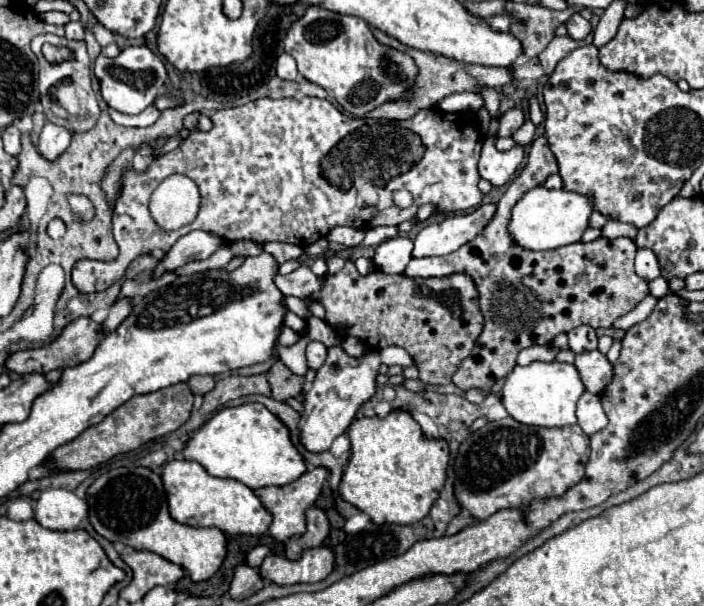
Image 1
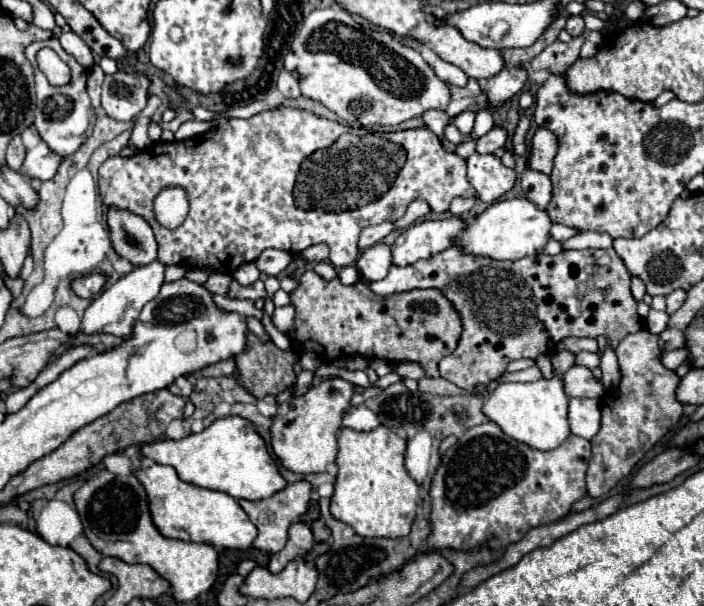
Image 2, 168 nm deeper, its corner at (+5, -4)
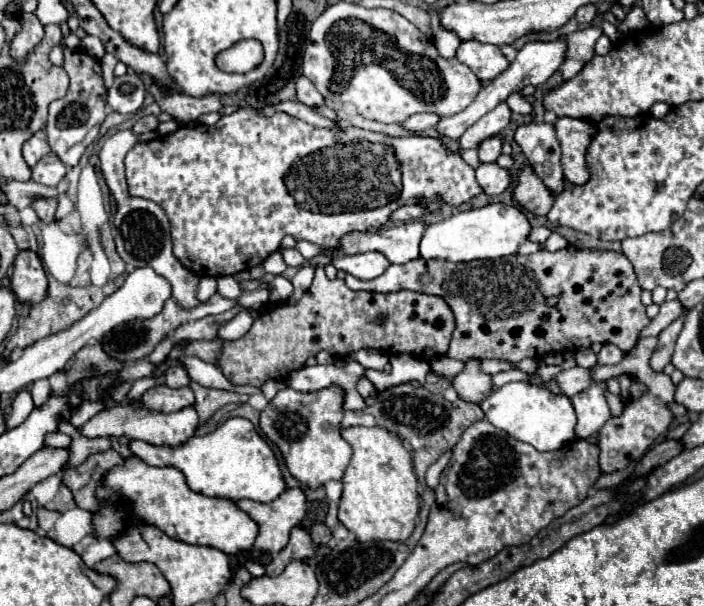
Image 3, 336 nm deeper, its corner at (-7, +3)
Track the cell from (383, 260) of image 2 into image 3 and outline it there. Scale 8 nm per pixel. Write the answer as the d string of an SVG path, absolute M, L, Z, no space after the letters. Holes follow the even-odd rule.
M368 251L364 255L336 255L332 263L336 269L342 269L364 281L380 277L390 267L388 259L384 259L380 251Z

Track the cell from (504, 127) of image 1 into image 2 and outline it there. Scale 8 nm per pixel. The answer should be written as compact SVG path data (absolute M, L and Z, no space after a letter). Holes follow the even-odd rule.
M496 126L488 134L484 134L482 138L476 140L476 152L478 154L494 154L498 148L502 148L506 144L506 140L508 140L506 130Z

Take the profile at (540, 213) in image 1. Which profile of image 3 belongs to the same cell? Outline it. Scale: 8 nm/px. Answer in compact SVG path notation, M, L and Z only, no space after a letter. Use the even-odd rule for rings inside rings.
M490 203L480 209L456 213L440 223L428 225L420 243L420 257L446 259L446 261L472 261L472 259L496 259L518 251L520 243L528 239L532 225L524 209L506 203Z

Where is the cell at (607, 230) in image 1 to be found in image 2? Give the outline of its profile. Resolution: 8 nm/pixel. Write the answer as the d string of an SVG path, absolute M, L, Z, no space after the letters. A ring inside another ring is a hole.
M588 232L588 234L576 234L568 240L562 242L564 250L580 250L580 248L610 248L612 246L612 238L608 238L608 234L600 234L600 232Z

